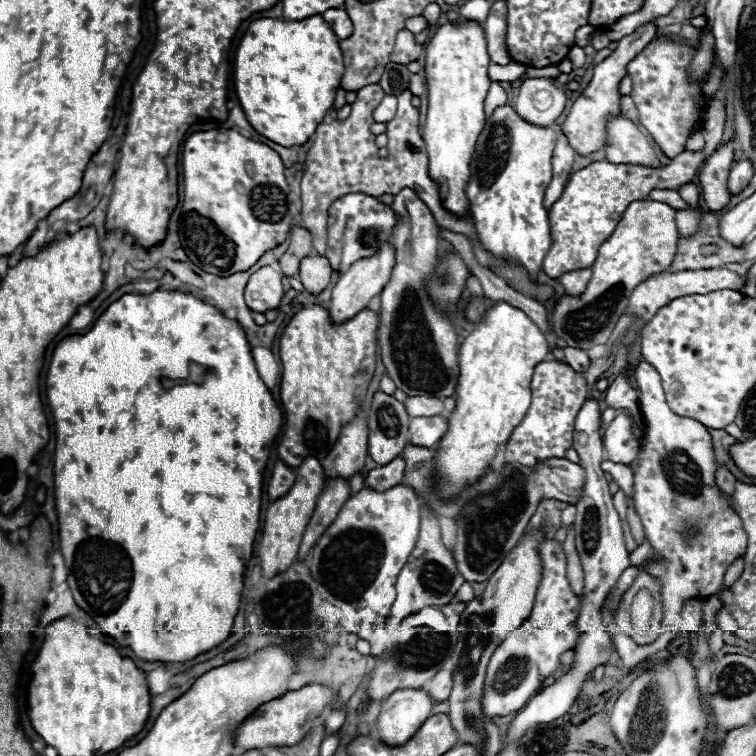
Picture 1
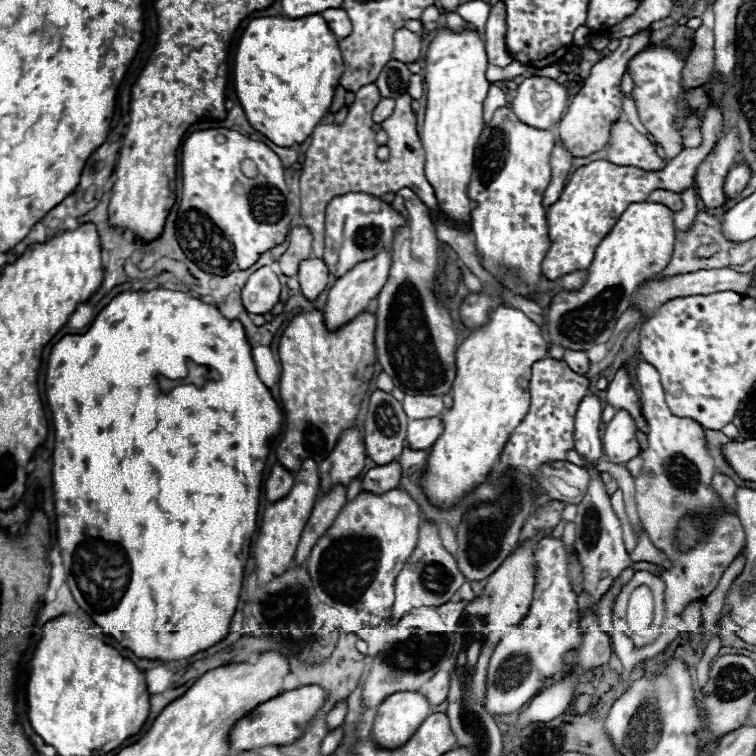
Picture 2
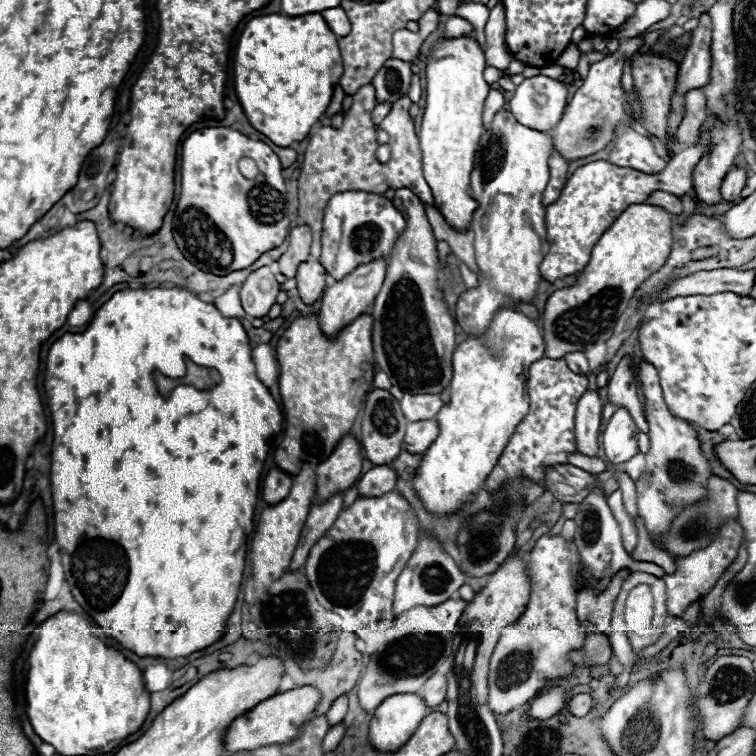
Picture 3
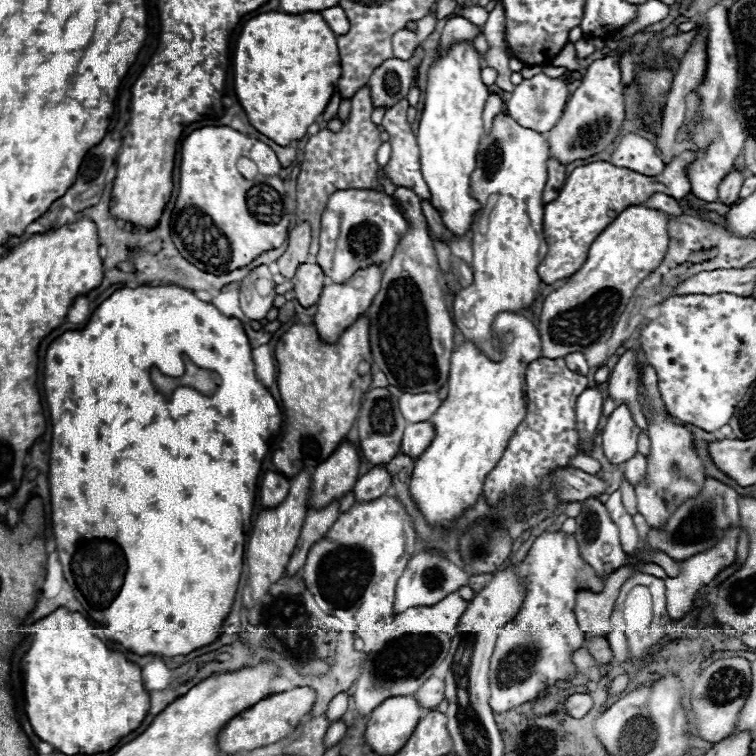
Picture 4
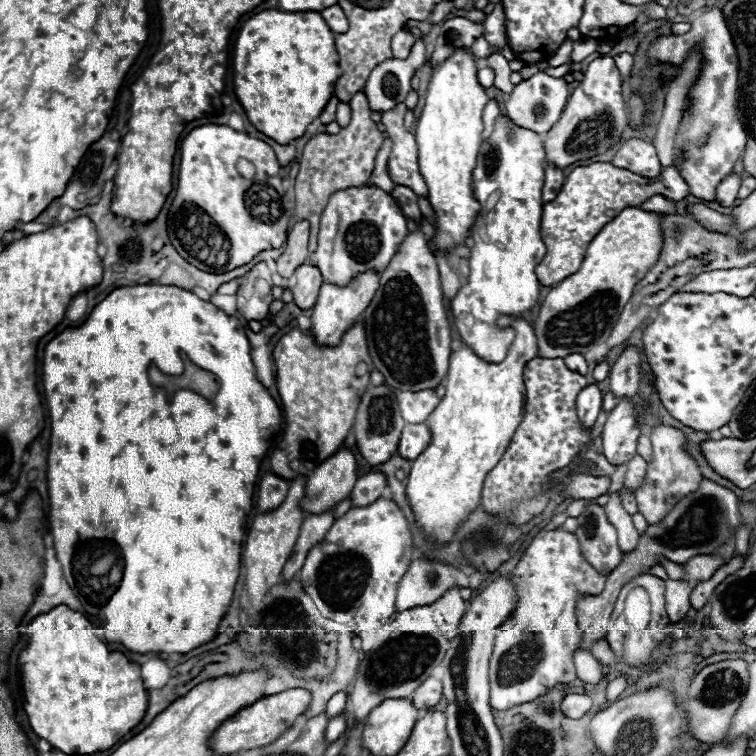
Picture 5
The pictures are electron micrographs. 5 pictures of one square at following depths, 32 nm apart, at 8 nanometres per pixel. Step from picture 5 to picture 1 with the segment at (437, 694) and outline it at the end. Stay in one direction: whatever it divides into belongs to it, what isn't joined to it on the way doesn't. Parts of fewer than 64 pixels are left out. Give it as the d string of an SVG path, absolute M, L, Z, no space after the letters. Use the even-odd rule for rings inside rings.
M440 670L422 688L430 694L430 698L432 698L434 704L440 704L440 702L448 700L448 696L450 696L450 690L452 690L452 674L448 670Z

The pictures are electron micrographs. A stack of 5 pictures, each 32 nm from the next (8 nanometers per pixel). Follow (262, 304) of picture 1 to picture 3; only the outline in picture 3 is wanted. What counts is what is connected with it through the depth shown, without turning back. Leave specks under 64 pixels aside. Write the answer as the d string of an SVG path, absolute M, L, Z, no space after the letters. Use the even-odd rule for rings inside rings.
M268 266L254 270L240 288L240 302L246 316L264 318L278 296L278 282Z

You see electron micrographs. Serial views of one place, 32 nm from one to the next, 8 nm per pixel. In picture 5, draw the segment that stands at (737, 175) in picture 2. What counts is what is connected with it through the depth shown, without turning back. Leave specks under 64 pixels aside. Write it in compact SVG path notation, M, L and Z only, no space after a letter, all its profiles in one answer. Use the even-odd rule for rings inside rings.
M730 174L728 178L724 178L718 188L716 188L716 202L724 208L734 206L736 196L738 196L738 188L740 188L740 176Z

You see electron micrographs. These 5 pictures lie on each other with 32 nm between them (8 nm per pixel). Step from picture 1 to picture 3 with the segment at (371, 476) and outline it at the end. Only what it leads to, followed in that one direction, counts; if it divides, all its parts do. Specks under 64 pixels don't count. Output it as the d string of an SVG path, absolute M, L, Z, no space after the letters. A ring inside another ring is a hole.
M384 464L384 466L374 466L372 470L368 470L358 480L356 486L358 486L360 498L374 498L374 496L390 492L394 484L396 484L396 472Z

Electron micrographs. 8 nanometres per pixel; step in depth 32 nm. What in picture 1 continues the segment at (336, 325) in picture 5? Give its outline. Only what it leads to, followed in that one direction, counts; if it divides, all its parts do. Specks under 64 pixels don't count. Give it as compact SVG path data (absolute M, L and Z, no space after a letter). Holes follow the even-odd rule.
M384 244L372 258L362 258L356 264L350 266L350 270L346 274L342 274L336 282L336 286L332 288L332 298L330 298L330 306L328 306L328 314L332 324L340 324L346 322L348 318L352 318L352 314L358 314L360 310L364 310L368 306L368 302L382 292L382 288L386 286L390 274L394 268L394 246L392 244Z

